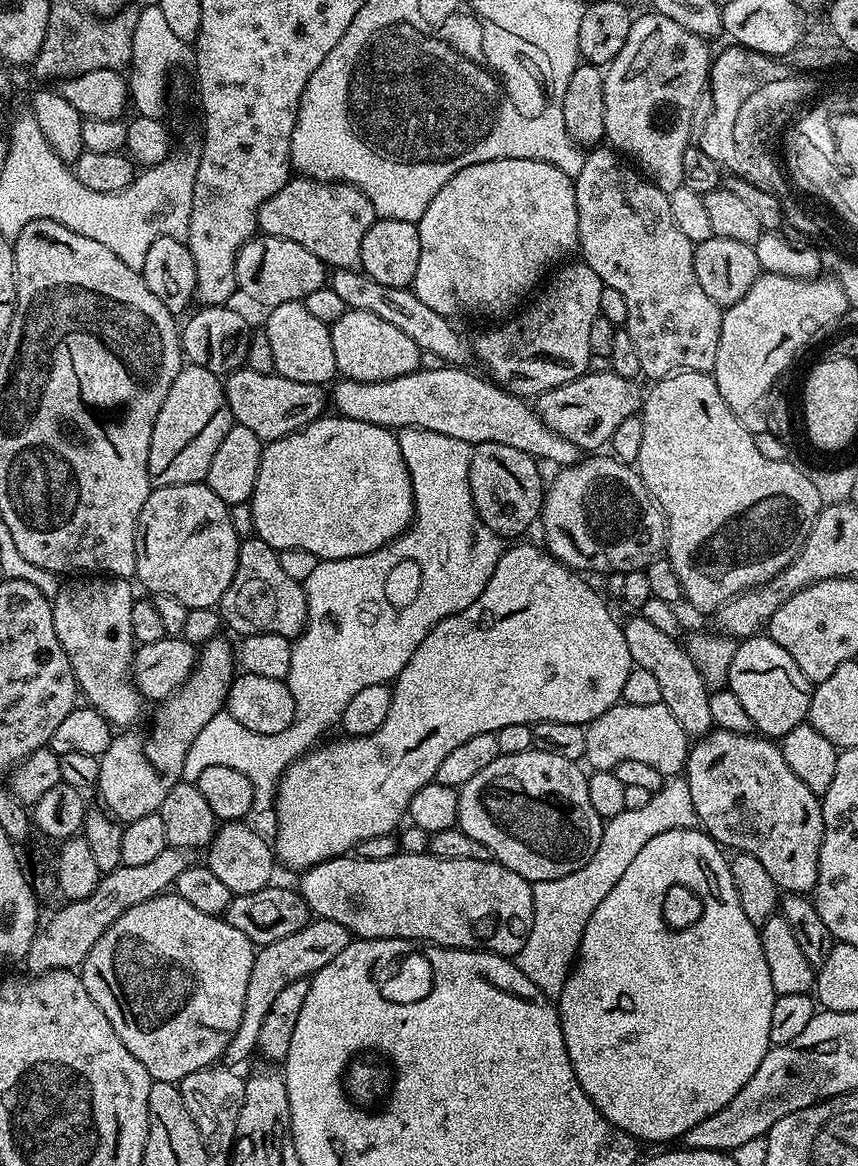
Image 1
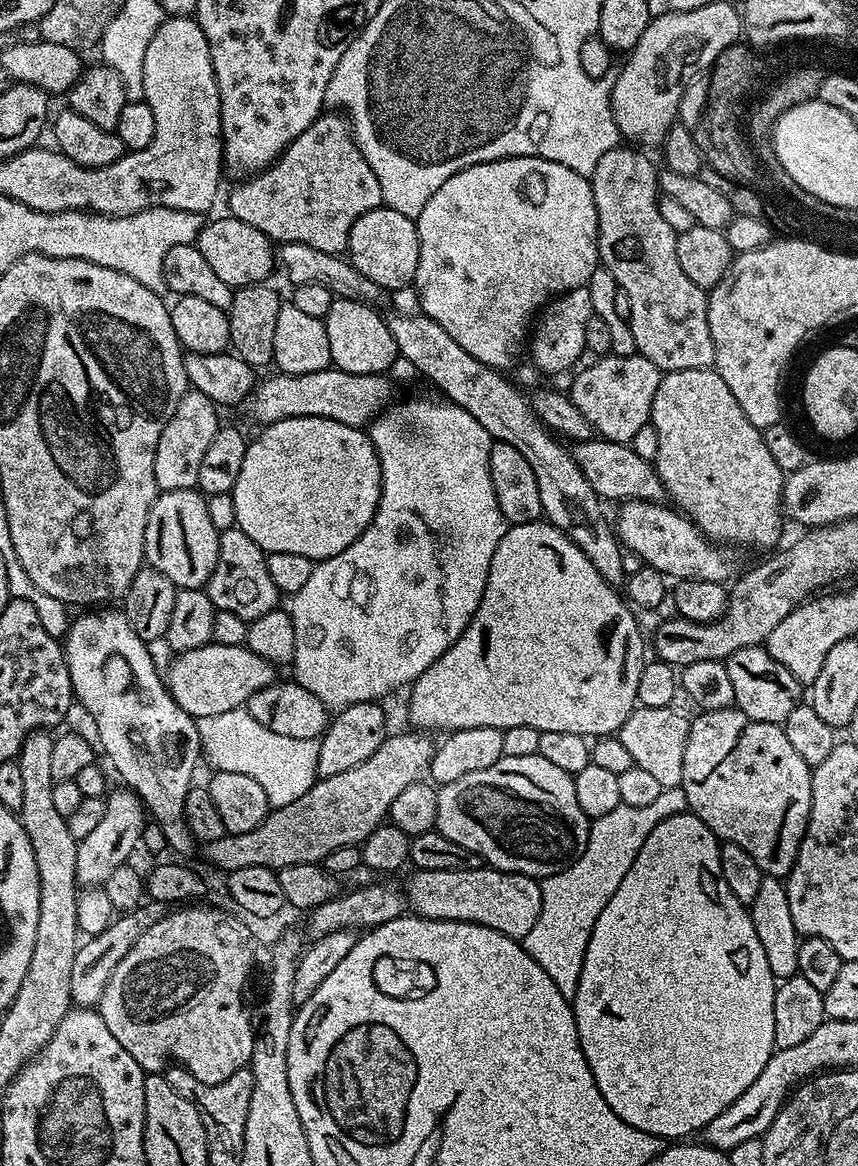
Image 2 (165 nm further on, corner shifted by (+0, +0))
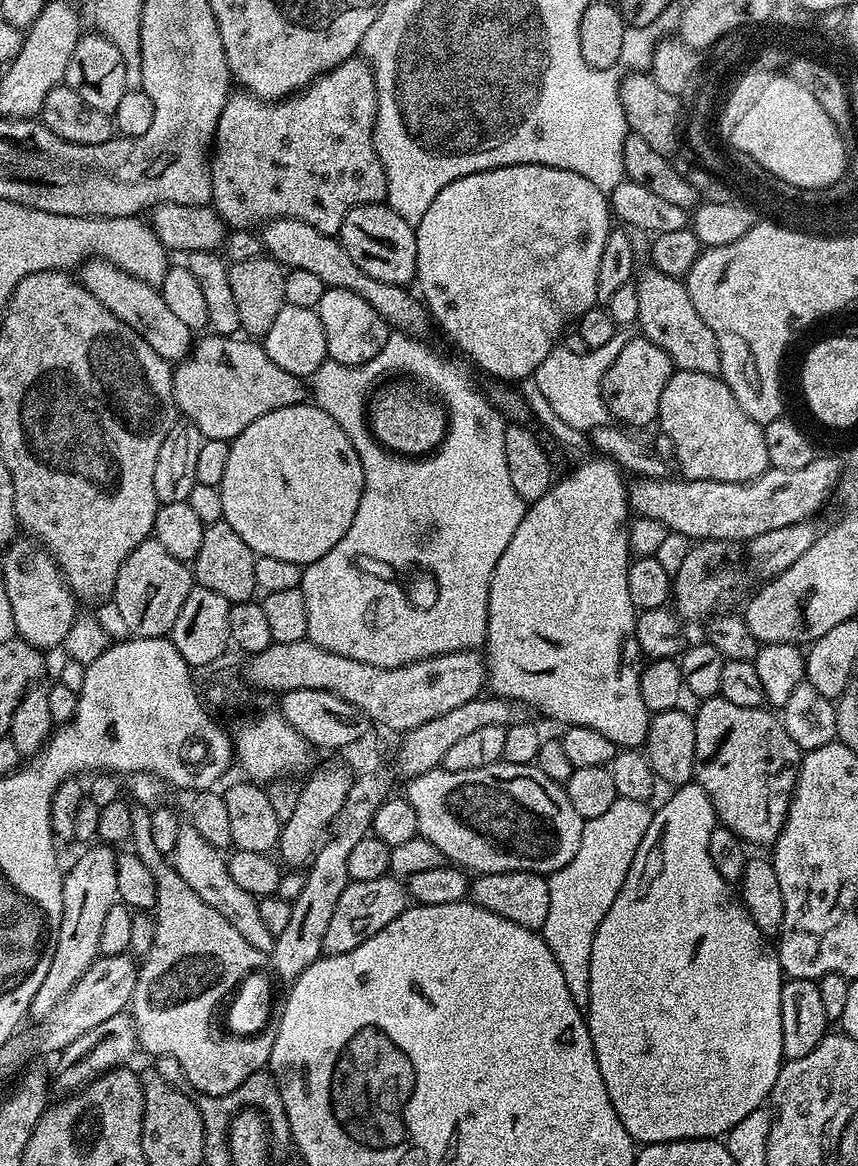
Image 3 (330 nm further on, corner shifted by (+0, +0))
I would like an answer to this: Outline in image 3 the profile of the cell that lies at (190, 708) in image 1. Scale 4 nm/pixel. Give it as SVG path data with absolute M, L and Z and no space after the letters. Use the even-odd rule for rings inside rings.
M99 847L82 853L73 862L72 869L64 872L62 922L54 946L52 965L50 970L46 970L46 978L42 978L42 986L38 986L38 994L34 994L28 1007L28 1016L34 1018L33 1021L39 1022L46 1018L50 1010L70 994L70 990L100 956L100 939L106 913L110 906L118 903L118 874L117 853L111 847Z

